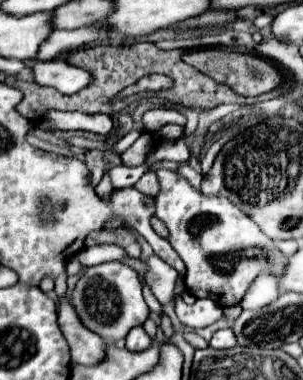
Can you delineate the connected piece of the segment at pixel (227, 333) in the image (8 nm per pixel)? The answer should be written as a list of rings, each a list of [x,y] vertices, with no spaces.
[[[225,328],[225,330],[217,330],[209,342],[211,348],[233,348],[237,342],[235,342],[235,334],[231,328]]]

